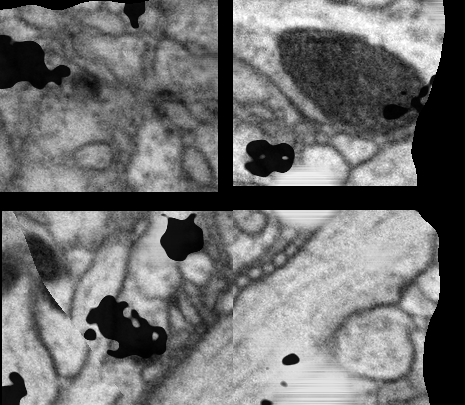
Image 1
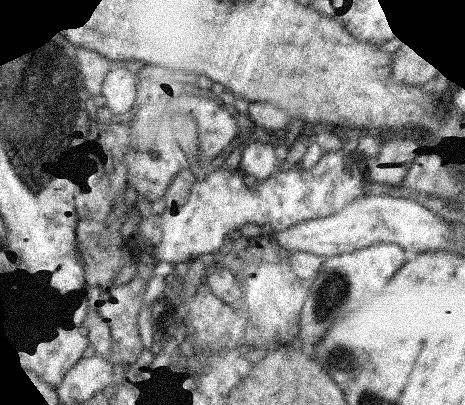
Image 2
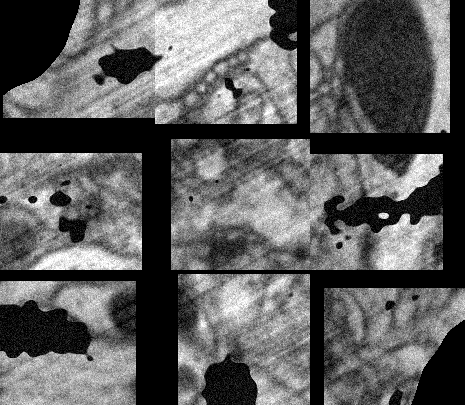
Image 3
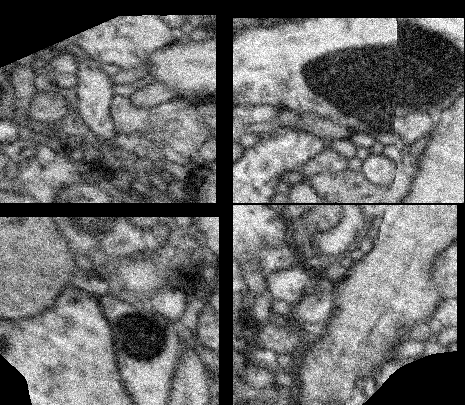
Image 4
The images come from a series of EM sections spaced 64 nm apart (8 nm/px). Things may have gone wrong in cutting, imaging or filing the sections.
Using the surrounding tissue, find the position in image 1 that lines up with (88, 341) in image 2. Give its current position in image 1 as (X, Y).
(114, 11)

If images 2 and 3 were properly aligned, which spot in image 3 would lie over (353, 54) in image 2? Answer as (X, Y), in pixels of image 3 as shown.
(85, 64)

